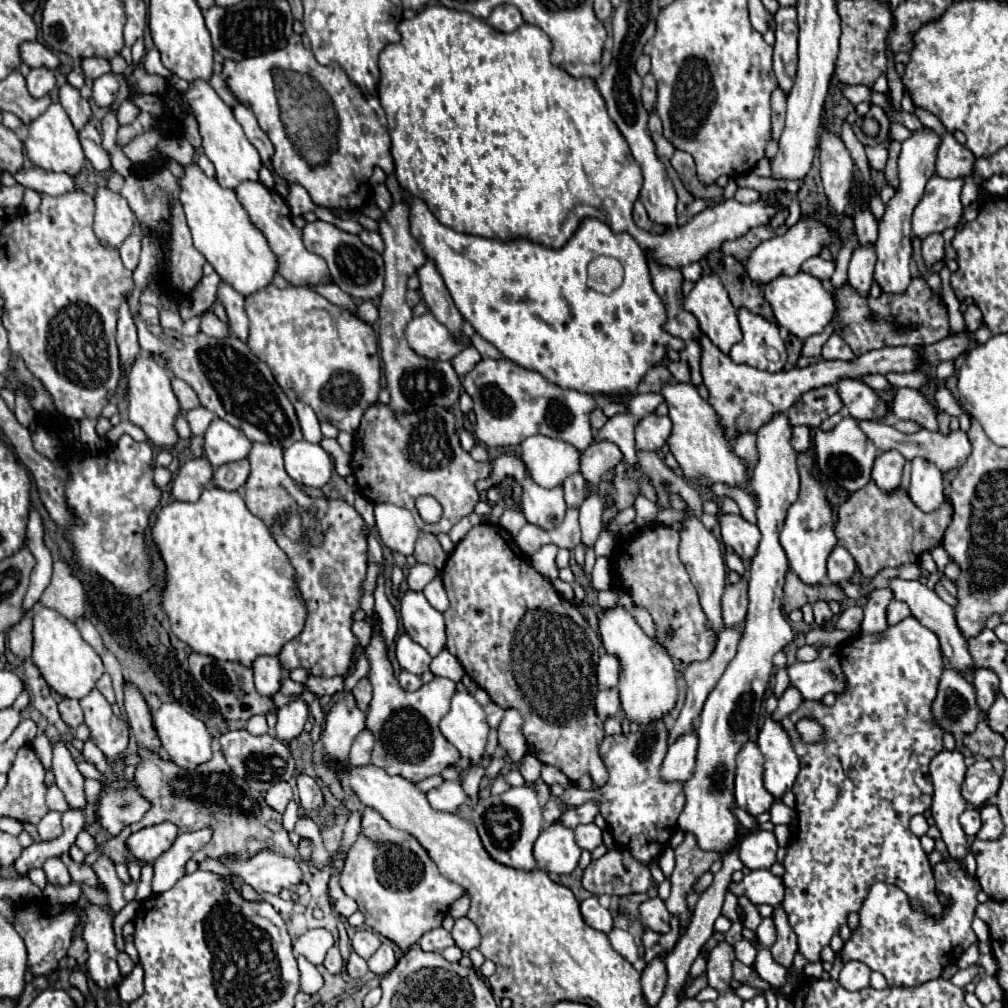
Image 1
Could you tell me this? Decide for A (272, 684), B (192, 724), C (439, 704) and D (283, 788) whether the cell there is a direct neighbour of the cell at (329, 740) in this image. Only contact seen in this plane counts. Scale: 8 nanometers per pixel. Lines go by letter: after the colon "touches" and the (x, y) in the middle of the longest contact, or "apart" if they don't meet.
A: apart
B: apart
C: touches (365, 720)
D: apart

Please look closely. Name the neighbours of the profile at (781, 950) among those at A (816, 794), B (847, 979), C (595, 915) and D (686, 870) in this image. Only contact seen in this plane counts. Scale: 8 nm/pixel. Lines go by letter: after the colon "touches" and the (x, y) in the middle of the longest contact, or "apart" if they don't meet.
A: touches (791, 926)
B: apart
C: apart
D: apart

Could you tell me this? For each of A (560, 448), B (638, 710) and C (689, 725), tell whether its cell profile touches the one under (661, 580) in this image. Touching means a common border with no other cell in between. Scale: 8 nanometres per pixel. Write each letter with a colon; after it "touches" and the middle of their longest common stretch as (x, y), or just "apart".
A: apart
B: touches (664, 649)
C: touches (705, 660)

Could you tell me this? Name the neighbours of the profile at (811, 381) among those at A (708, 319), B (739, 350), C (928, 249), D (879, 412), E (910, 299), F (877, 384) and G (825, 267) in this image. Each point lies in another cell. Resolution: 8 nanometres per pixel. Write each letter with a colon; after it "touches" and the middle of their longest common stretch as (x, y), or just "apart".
A: touches (713, 343)
B: touches (746, 364)
C: apart
D: touches (849, 378)
E: touches (886, 346)
F: touches (873, 374)
G: apart

